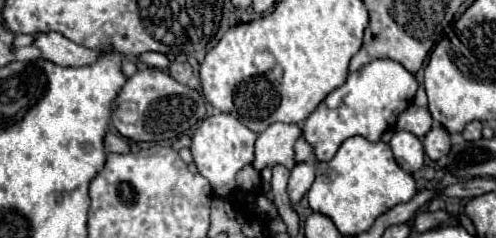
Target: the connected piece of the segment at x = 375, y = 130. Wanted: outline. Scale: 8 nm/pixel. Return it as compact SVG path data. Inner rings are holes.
M376 59L364 65L362 69L348 75L346 83L334 89L300 125L302 139L314 149L318 161L330 161L342 141L352 135L362 135L368 141L380 141L386 129L396 125L396 115L400 115L414 99L418 83L412 73L408 73L402 65L388 59Z

